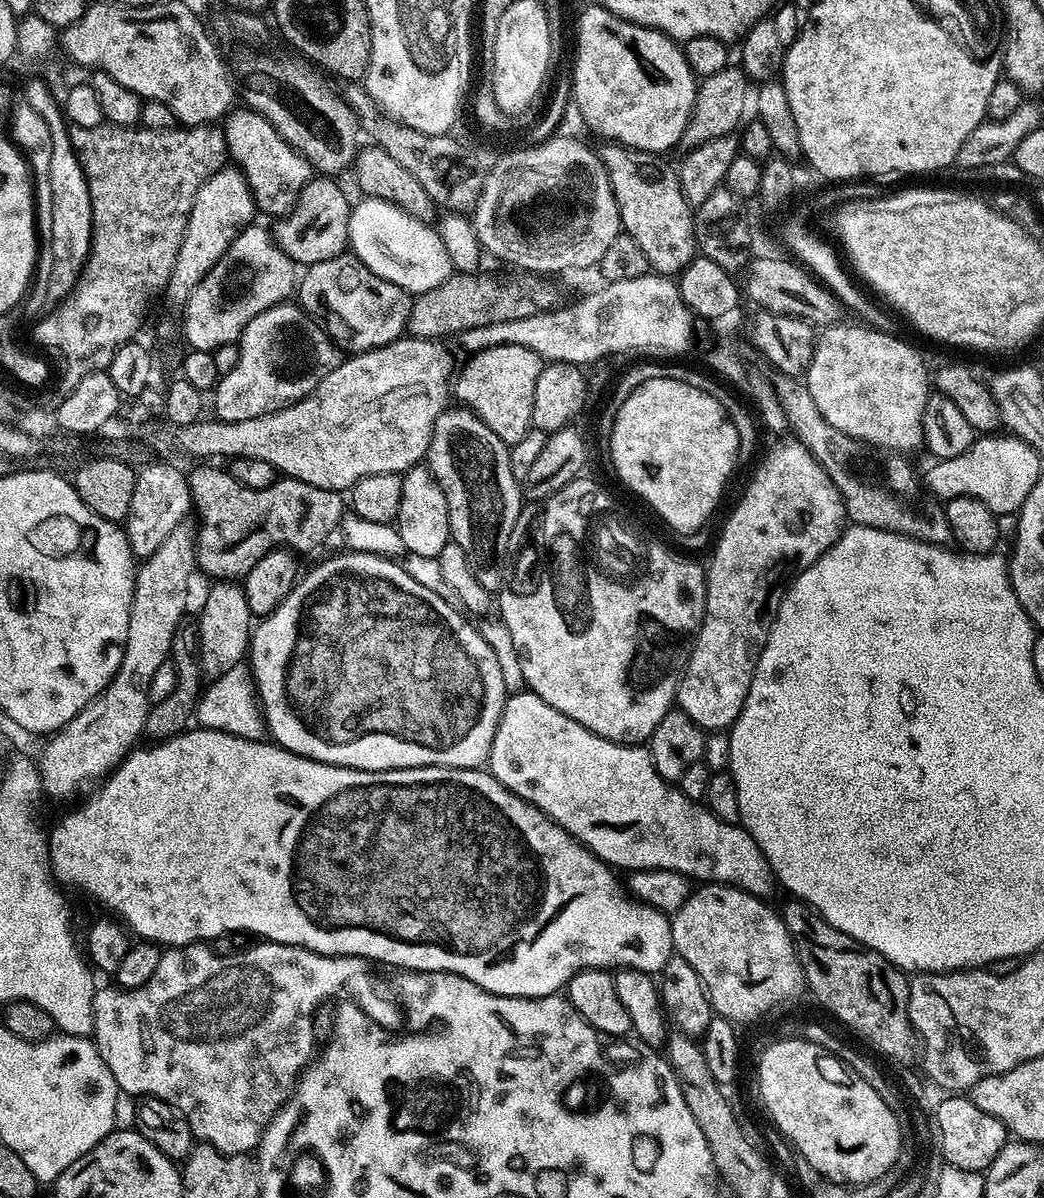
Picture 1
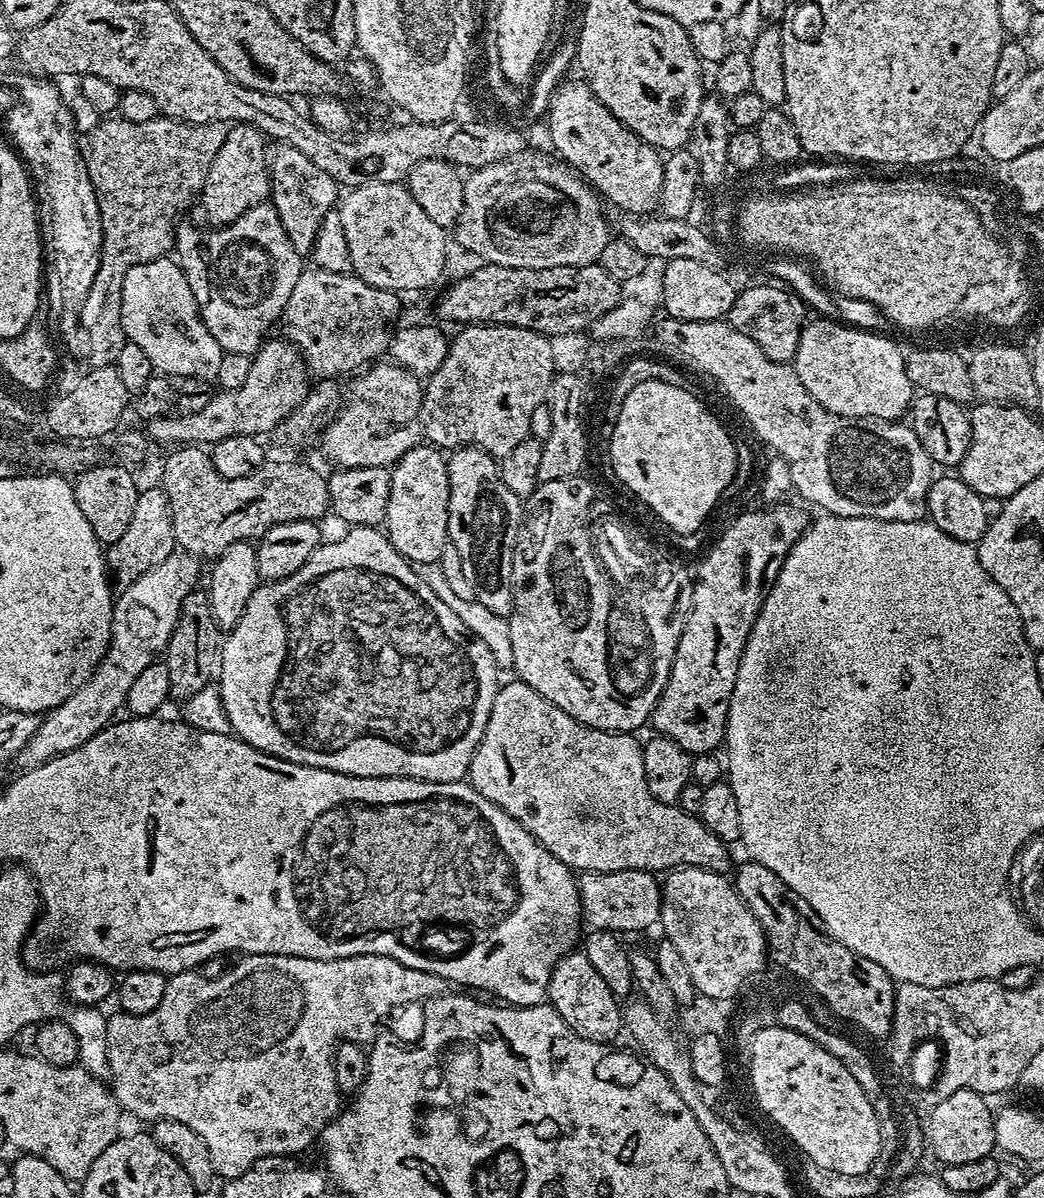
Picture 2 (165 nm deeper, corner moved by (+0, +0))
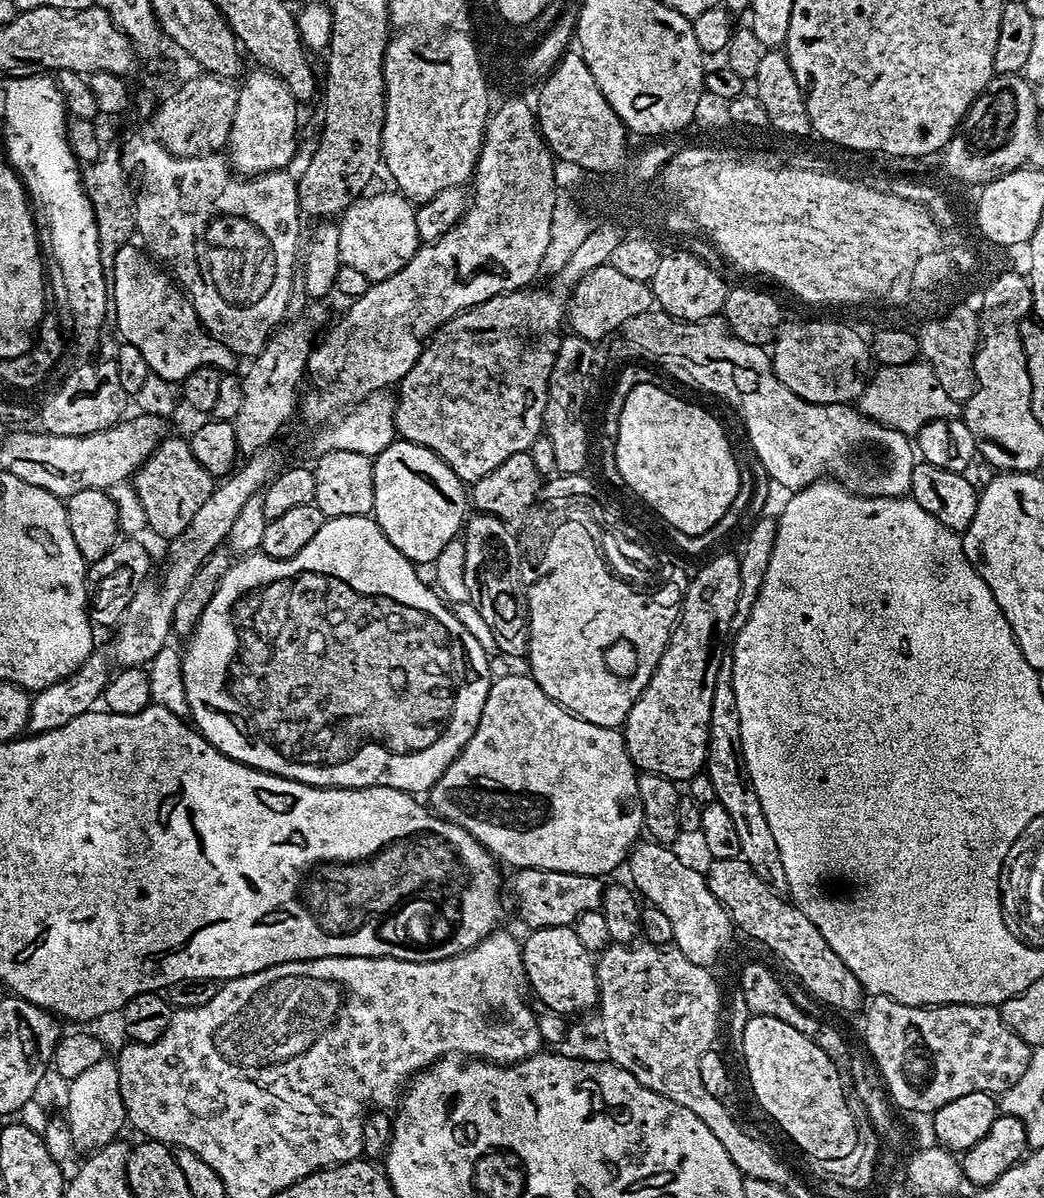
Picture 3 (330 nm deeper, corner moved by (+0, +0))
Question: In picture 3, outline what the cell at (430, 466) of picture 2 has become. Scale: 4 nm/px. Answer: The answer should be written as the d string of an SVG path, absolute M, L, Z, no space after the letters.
M403 438L393 440L382 454L378 454L372 462L374 470L374 506L371 515L376 527L382 530L388 540L408 560L417 566L431 565L442 554L446 542L457 539L466 524L464 511L470 508L470 500L466 495L465 481L459 480L450 470L450 466L438 454L434 454L426 446L415 444Z

